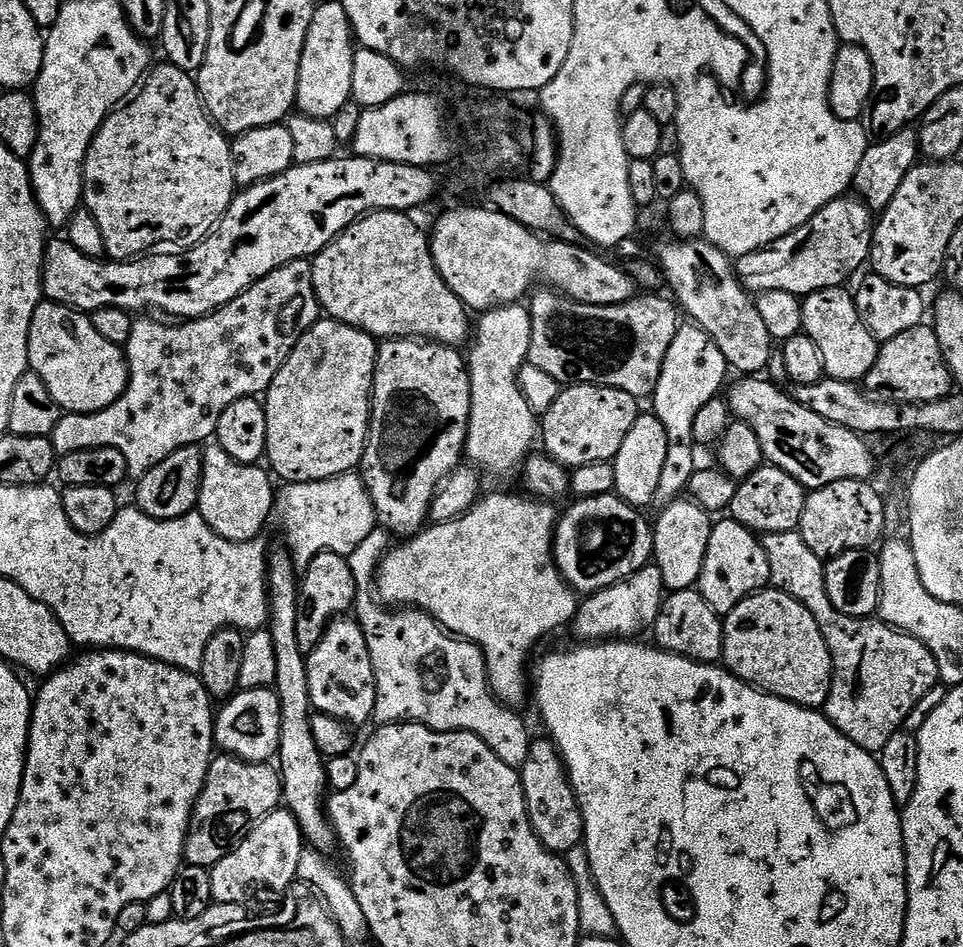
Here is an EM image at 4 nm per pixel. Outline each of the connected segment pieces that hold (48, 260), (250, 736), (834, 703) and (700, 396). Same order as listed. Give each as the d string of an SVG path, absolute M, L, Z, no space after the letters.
M55 238L47 241L44 249L44 291L49 301L66 304L70 308L85 314L97 312L99 308L114 308L112 302L112 280L148 280L148 264L152 272L162 269L162 264L155 255L148 254L143 258L133 258L127 262L107 262L82 254L69 244L67 239Z
M245 688L237 691L225 704L228 705L221 712L219 709L214 720L215 747L221 753L236 756L250 764L262 764L271 761L280 750L280 700L275 691L272 688Z
M799 531L783 532L782 534L767 533L762 540L765 556L769 559L769 570L772 575L771 587L787 592L794 597L818 622L820 632L826 640L826 646L832 655L832 685L826 705L828 721L836 727L852 744L862 750L878 754L890 742L895 732L905 727L904 719L920 704L920 699L940 680L938 662L934 662L934 654L926 650L918 638L898 632L895 628L876 618L861 618L842 614L830 602L830 594L826 594L824 581L825 561L800 537Z
M695 322L681 323L677 330L677 336L670 343L669 352L664 355L664 365L661 376L654 385L656 391L656 408L654 415L662 422L666 430L666 466L662 466L662 478L658 481L658 490L654 501L657 509L663 510L674 503L676 499L685 495L686 489L693 483L692 475L696 472L696 451L698 445L694 436L695 416L708 402L717 399L721 395L720 387L724 384L724 375L730 372L728 359L718 350L718 346L711 338L699 328Z

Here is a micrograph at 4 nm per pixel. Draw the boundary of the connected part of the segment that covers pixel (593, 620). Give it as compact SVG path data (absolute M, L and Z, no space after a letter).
M655 566L639 568L635 574L591 593L588 600L576 610L574 629L584 642L608 642L613 638L636 638L639 632L651 629L660 613L660 605L666 599L664 579Z

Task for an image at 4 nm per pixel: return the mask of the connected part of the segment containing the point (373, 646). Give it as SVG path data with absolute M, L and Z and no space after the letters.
M377 526L362 542L362 546L354 549L346 557L356 583L356 602L354 619L359 624L362 634L366 634L366 646L370 650L370 662L374 666L376 679L376 714L377 725L399 724L411 722L424 724L435 732L472 732L502 758L511 768L519 769L528 760L530 739L528 728L519 720L513 709L505 708L488 686L488 667L484 661L484 652L471 640L461 640L441 628L427 612L419 610L389 610L374 599L374 592L368 589L368 579L377 575L382 557L389 551L390 533L387 528Z

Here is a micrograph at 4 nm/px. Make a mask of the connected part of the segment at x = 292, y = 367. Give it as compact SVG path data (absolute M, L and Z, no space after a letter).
M321 318L305 332L304 337L294 346L294 350L286 358L284 365L273 378L272 385L263 397L264 413L266 414L266 453L267 463L272 463L271 471L277 477L281 476L284 484L305 484L306 482L318 482L329 480L335 476L342 476L346 472L359 469L360 462L364 458L364 447L368 441L368 425L372 414L372 379L376 377L377 341L368 332L361 328L355 328L349 324L343 324L340 320Z

